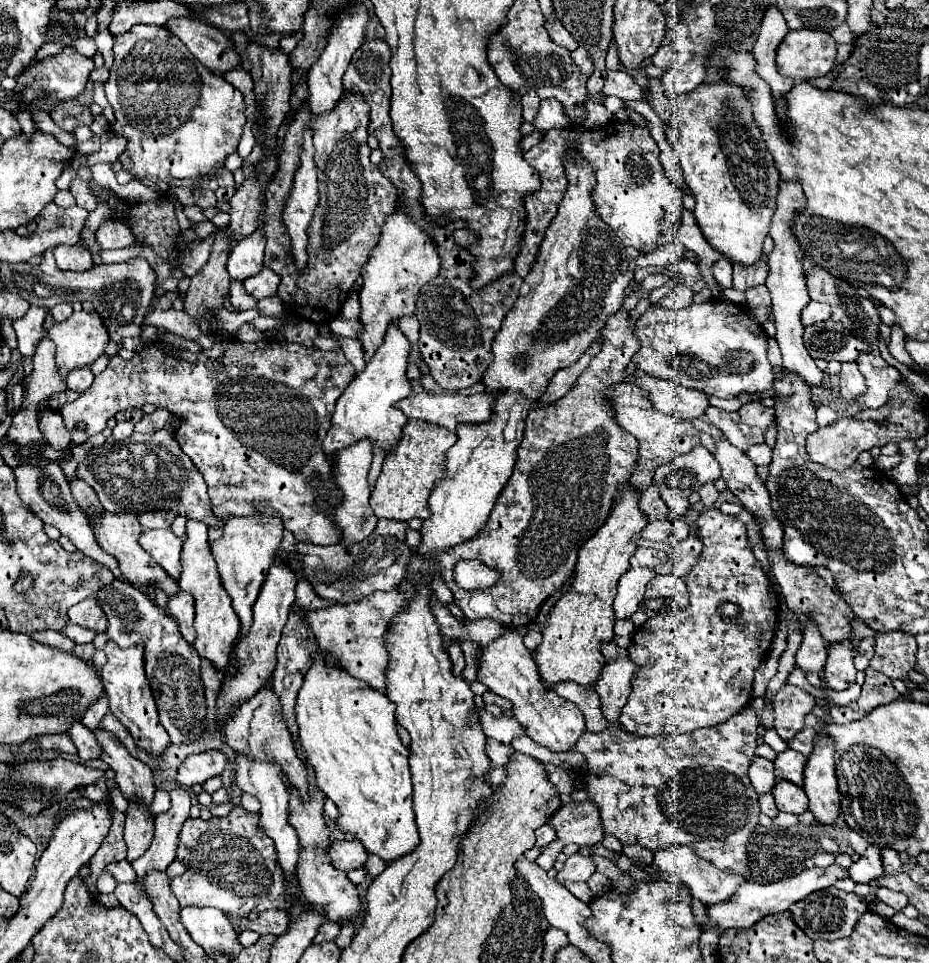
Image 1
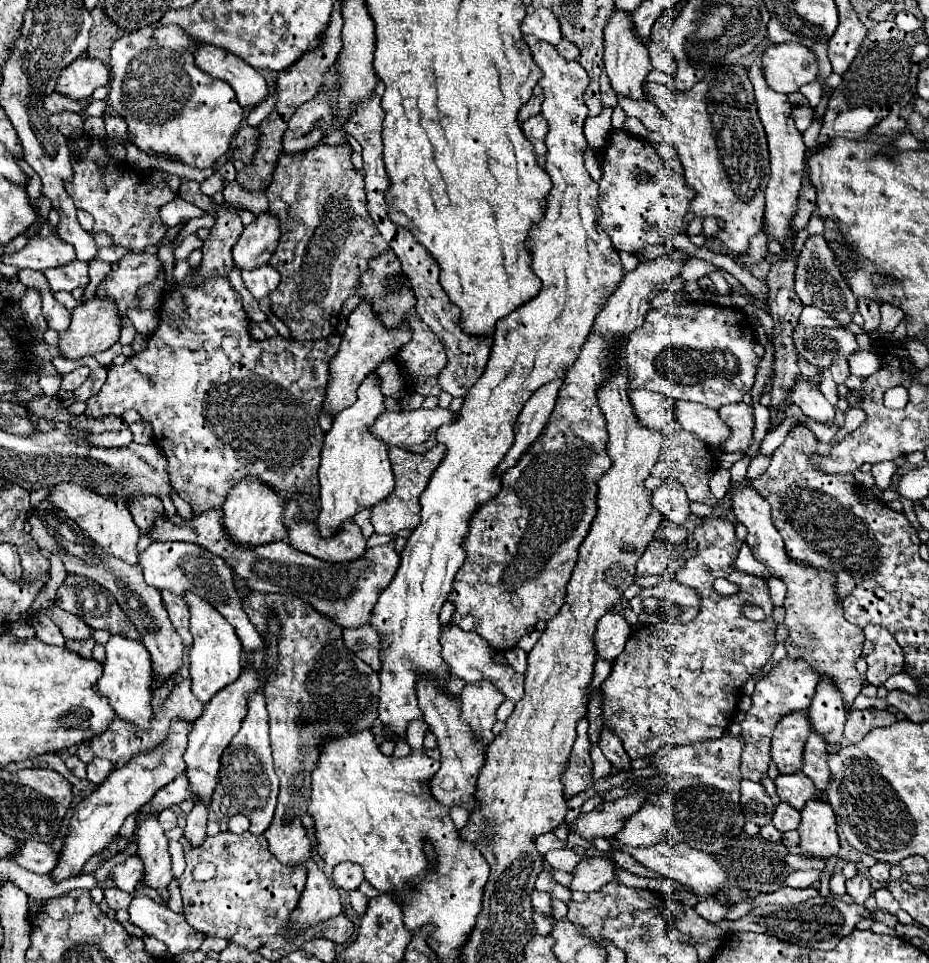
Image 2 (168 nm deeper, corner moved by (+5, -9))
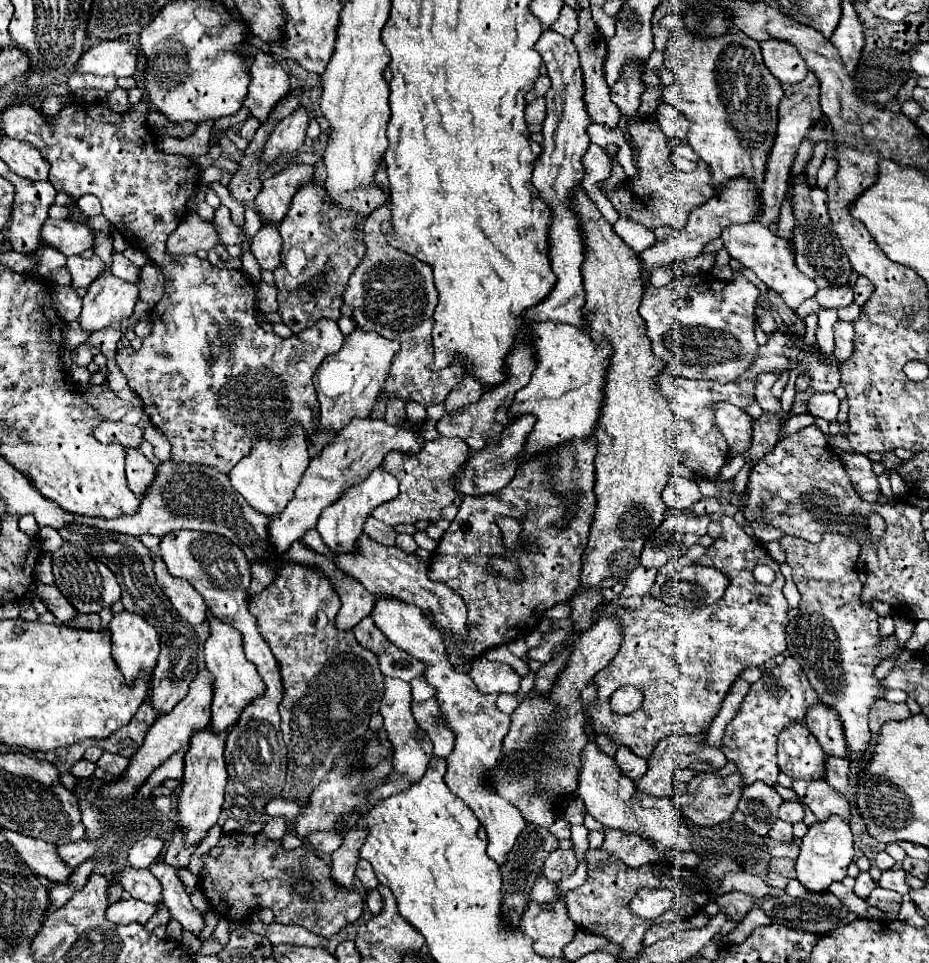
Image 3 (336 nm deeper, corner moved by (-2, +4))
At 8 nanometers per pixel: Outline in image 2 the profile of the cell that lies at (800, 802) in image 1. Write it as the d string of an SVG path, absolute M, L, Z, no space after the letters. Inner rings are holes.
M781 802L781 804L775 806L773 824L775 824L777 830L781 830L781 832L797 830L799 828L799 822L801 822L801 816L799 816L799 812L793 806L789 806L785 802Z

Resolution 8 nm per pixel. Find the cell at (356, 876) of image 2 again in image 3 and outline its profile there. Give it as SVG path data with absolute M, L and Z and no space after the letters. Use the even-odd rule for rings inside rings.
M360 859L358 867L356 867L356 877L362 881L362 885L364 885L366 891L378 887L378 877L376 877L372 865L368 861L364 861L364 859Z

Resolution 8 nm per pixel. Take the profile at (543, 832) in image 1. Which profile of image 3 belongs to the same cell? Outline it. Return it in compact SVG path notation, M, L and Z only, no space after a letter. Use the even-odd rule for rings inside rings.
M556 819L554 825L550 827L550 833L552 833L556 839L570 839L570 823L564 821L564 819Z

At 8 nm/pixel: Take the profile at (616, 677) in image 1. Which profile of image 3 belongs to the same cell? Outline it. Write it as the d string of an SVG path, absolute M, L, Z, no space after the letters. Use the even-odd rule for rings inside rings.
M618 747L614 761L616 761L620 773L622 773L624 777L634 779L634 781L636 781L640 775L644 775L644 773L646 773L646 767L648 767L644 759L640 759L638 755L634 755L634 753L632 753L630 749L626 749L626 747Z

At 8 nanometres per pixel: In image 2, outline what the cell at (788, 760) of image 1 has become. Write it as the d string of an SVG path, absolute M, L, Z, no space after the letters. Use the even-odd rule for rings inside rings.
M803 772L779 774L775 778L775 788L777 796L797 810L801 810L805 802L817 794L817 788L813 786L811 778L807 778Z

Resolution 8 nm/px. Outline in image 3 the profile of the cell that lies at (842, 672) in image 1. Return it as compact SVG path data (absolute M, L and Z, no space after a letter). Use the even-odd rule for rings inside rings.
M818 703L812 709L808 709L804 723L810 729L810 733L816 737L816 741L820 743L820 747L826 755L846 757L846 741L844 741L844 733L842 733L842 721L836 715L836 711Z

